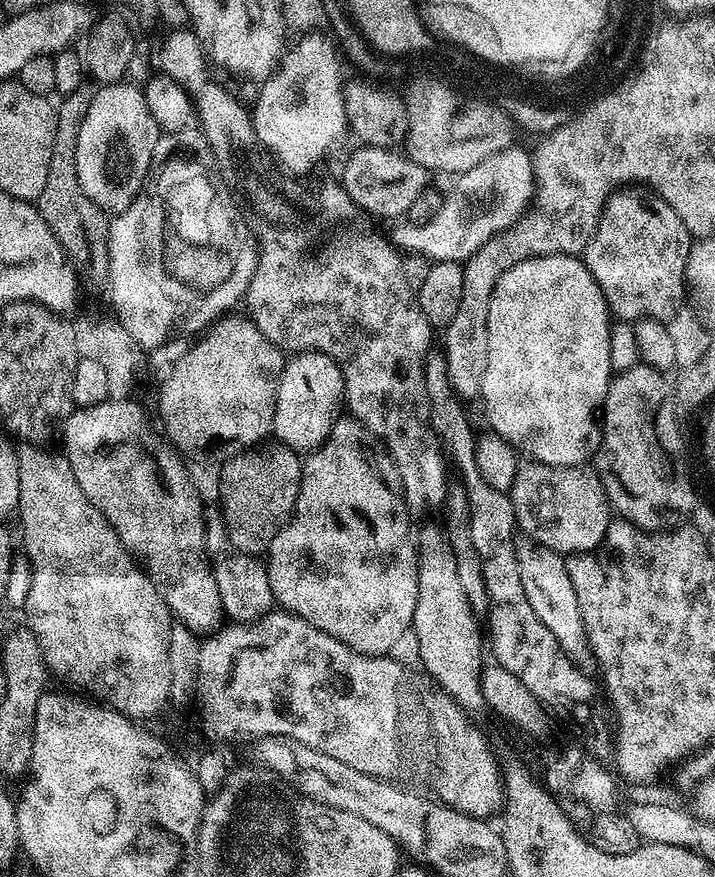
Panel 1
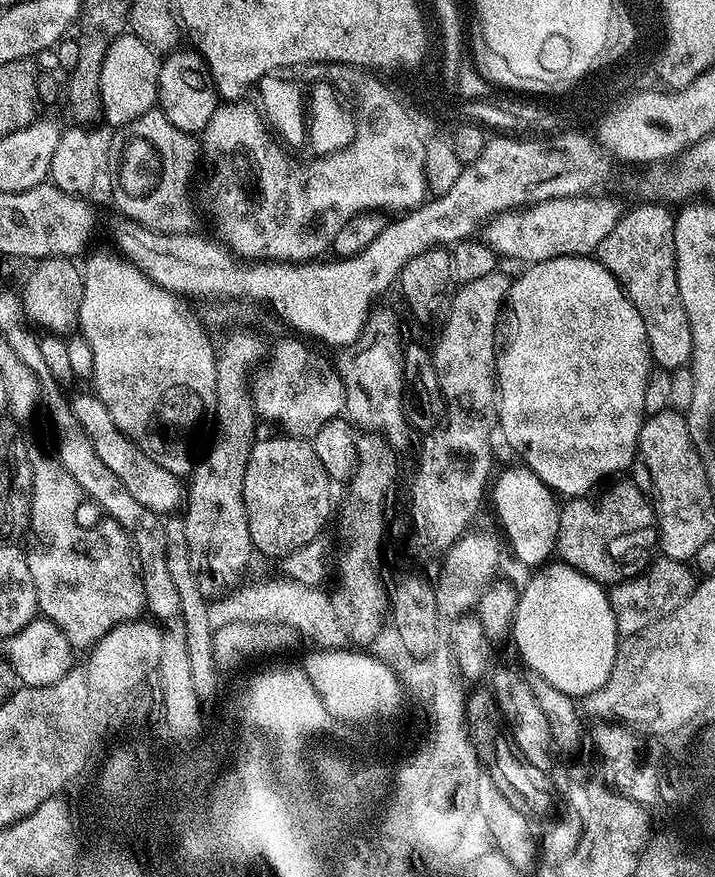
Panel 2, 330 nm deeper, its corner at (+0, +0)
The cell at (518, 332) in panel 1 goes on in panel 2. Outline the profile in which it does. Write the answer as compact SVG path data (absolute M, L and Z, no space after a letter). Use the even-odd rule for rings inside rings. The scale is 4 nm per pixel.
M563 256L550 258L546 262L538 262L525 267L519 276L511 281L506 297L507 307L512 307L512 320L516 325L512 328L512 337L508 345L503 345L502 351L496 357L496 386L498 389L498 428L504 432L504 440L521 456L523 463L546 487L564 498L584 498L588 491L599 482L603 476L612 476L615 472L631 469L636 451L638 438L646 419L646 382L654 370L650 346L646 338L646 326L642 326L642 314L630 302L624 288L602 266L600 261L592 256Z

